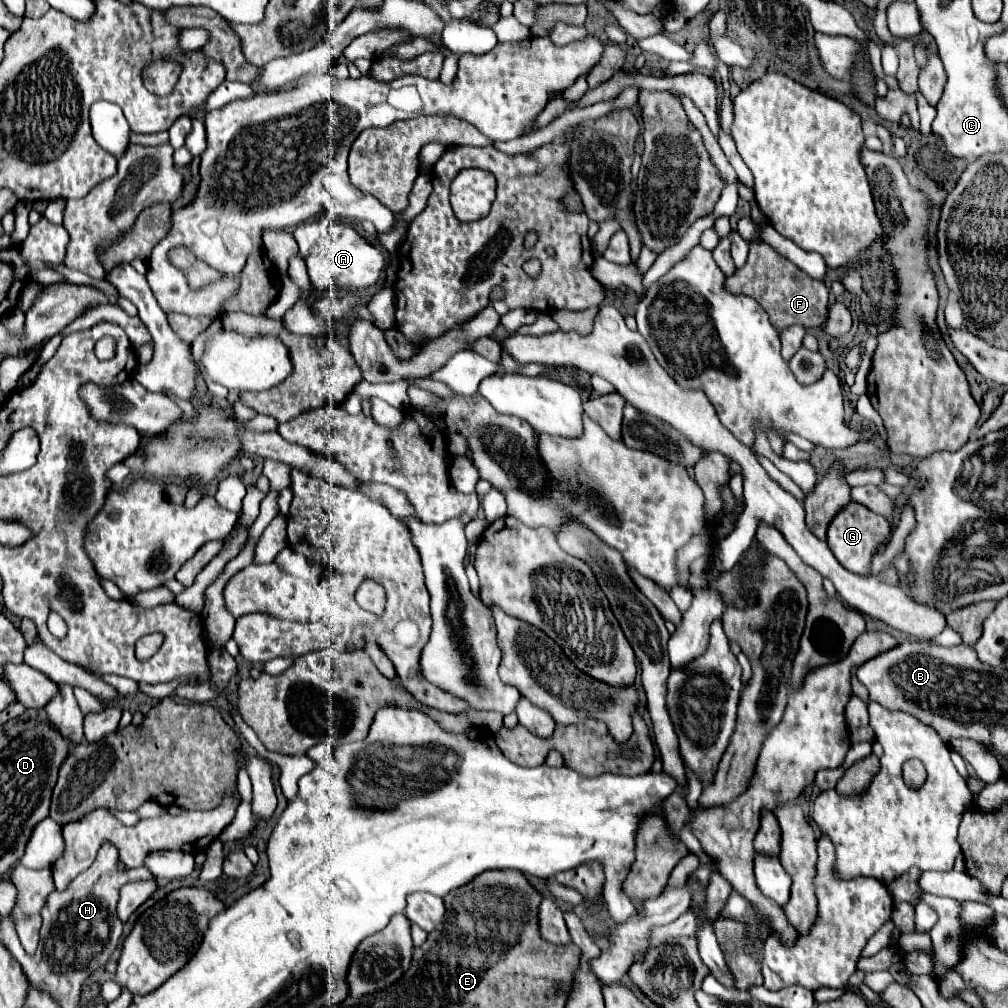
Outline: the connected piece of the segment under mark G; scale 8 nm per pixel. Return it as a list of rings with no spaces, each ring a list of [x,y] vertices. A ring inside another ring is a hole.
[[[849,503],[829,525],[827,531],[827,543],[835,559],[847,569],[857,575],[869,575],[871,559],[875,549],[889,537],[889,521],[877,513],[871,513],[859,503]]]

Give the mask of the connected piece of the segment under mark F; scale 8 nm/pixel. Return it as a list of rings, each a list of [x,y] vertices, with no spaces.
[[[757,243],[749,249],[747,263],[737,269],[731,277],[725,279],[725,287],[729,285],[729,293],[747,295],[759,301],[759,305],[767,311],[771,325],[781,333],[791,325],[803,325],[807,329],[819,327],[827,321],[827,287],[823,281],[809,277],[799,267],[795,267],[785,257],[777,255],[769,245]]]

